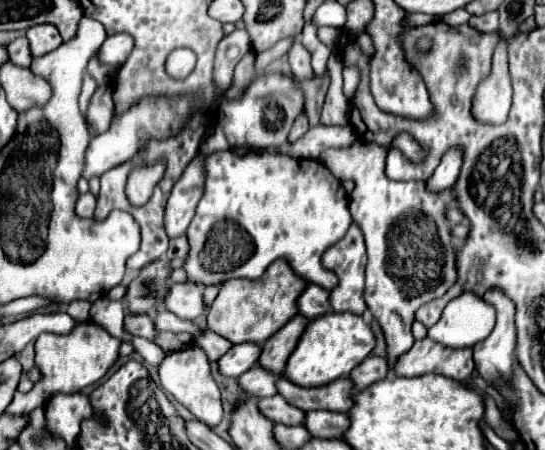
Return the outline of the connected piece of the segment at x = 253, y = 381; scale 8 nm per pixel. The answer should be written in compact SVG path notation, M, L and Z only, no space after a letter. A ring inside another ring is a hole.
M252 367L244 375L238 377L238 385L240 385L242 393L262 399L262 397L276 395L274 383L276 383L278 377L280 375L270 375L268 371L262 371L260 367Z

